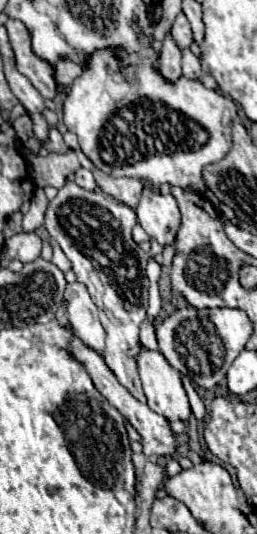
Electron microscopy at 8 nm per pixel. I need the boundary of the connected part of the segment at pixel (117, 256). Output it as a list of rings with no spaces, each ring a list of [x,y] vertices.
[[[66,182],[48,204],[44,228],[50,238],[60,244],[66,258],[72,262],[78,282],[86,284],[94,304],[98,306],[100,322],[106,330],[106,348],[102,354],[106,366],[138,402],[146,402],[138,368],[134,366],[134,354],[140,346],[138,330],[148,308],[150,282],[146,278],[146,264],[154,258],[154,254],[152,250],[144,252],[132,240],[130,232],[134,224],[136,214],[126,204],[120,204],[104,194],[82,190],[74,182]]]

